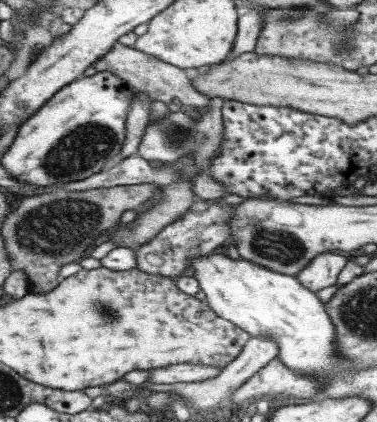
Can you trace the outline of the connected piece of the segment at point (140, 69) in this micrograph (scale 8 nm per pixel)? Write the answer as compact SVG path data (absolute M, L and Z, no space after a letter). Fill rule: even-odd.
M121 42L113 44L105 56L101 56L100 60L93 62L92 67L96 72L110 72L112 75L118 76L133 92L143 93L153 101L166 104L171 103L174 98L177 100L177 104L187 110L200 112L209 110L208 98L195 92L192 88L188 71L161 62L161 60L155 60L153 56L145 56L143 52L139 53L132 47L123 46Z

